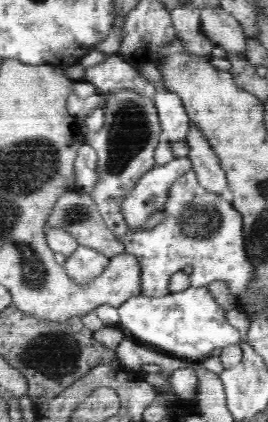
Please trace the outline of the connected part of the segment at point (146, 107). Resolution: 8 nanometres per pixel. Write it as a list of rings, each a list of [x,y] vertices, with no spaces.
[[[120,91],[104,96],[102,105],[105,115],[104,125],[98,131],[85,134],[85,143],[96,150],[98,156],[98,183],[92,189],[90,198],[96,202],[106,225],[122,241],[129,227],[121,214],[121,199],[133,190],[136,181],[155,167],[154,153],[163,140],[162,126],[154,100],[135,95],[132,91]]]

